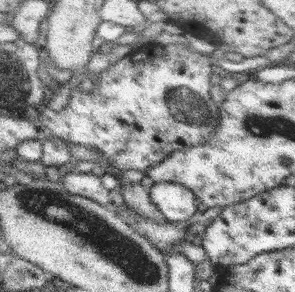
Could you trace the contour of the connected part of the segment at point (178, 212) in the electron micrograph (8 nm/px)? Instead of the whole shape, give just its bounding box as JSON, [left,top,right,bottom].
[150,183,198,222]

